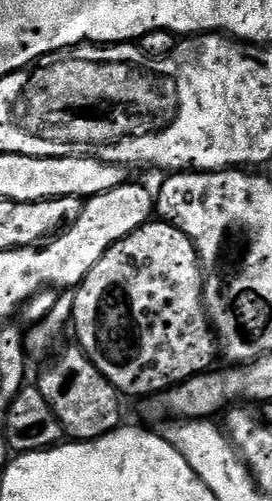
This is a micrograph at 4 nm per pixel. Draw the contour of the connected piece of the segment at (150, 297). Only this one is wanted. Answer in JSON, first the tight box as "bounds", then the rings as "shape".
{"bounds":[72,220,220,394],"shape":[[[151,220],[112,244],[77,286],[72,319],[77,345],[119,394],[161,394],[192,376],[207,373],[215,365],[214,354],[216,358],[220,347],[202,302],[202,279],[202,266],[192,240],[171,222]]]}

